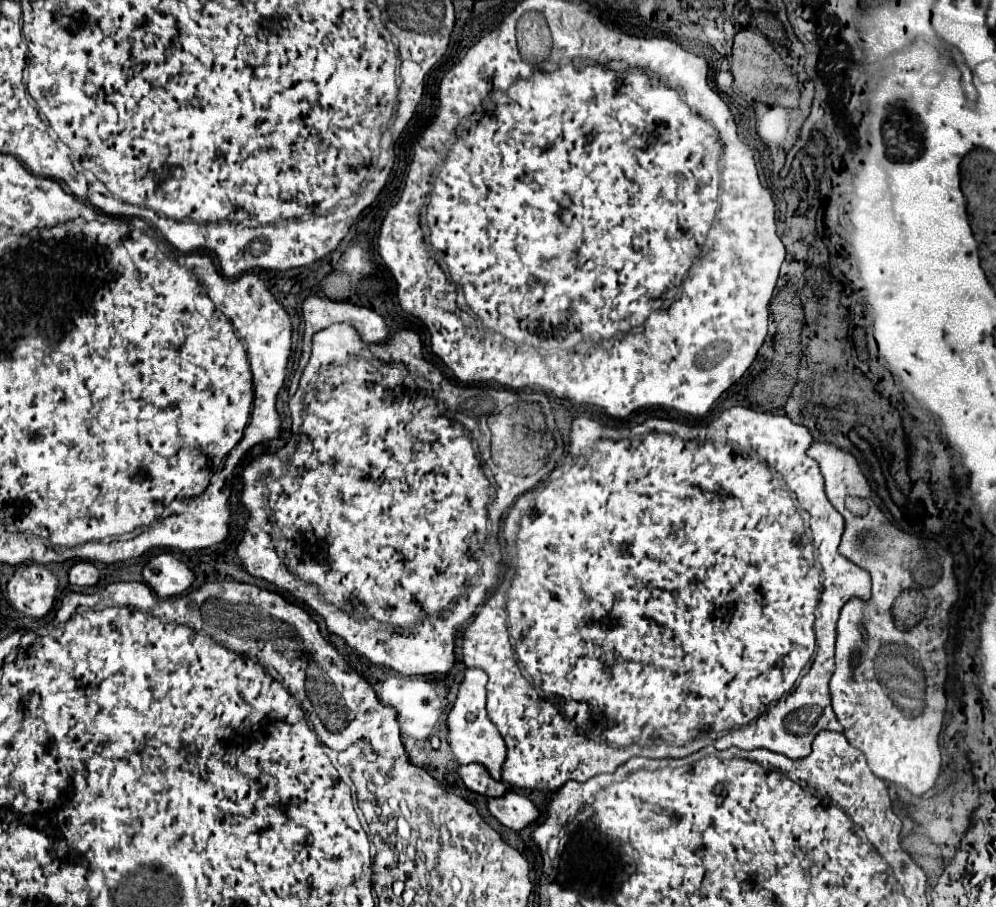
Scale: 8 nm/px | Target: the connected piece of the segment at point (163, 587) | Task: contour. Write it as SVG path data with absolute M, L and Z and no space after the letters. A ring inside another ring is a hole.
M159 554L151 558L143 568L143 578L159 598L183 594L195 582L195 574L171 554Z

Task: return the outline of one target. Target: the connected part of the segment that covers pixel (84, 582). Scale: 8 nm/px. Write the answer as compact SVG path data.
M77 562L69 570L69 584L73 584L73 586L89 588L89 586L95 586L99 582L99 578L101 578L101 574L91 562Z

